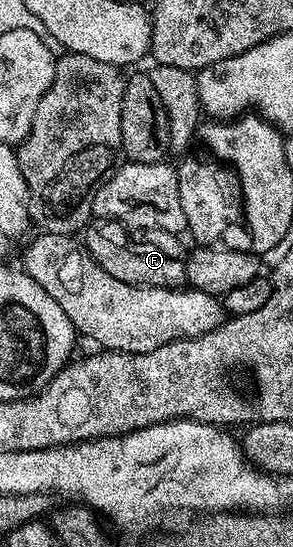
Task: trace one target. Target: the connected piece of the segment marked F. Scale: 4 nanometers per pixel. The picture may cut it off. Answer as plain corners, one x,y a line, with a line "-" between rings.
94,218
89,226
83,232
84,250
89,252
96,263
103,270
111,273
111,277
115,277
124,283
133,283
137,287
176,287
180,288
186,282
185,278
185,260
187,258
187,247
184,247
178,236
167,233
166,231
158,231
155,227
142,226
141,231
128,231
124,222
116,219
98,219

